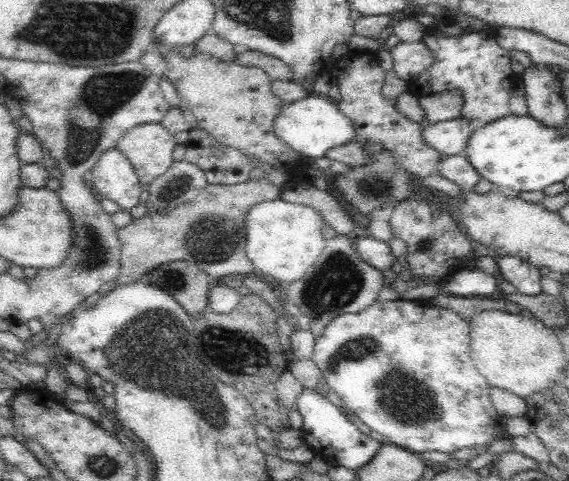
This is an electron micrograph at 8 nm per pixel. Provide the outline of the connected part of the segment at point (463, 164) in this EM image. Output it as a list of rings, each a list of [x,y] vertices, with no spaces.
[[[464,154],[442,157],[436,173],[460,186],[461,190],[472,190],[480,179]]]

